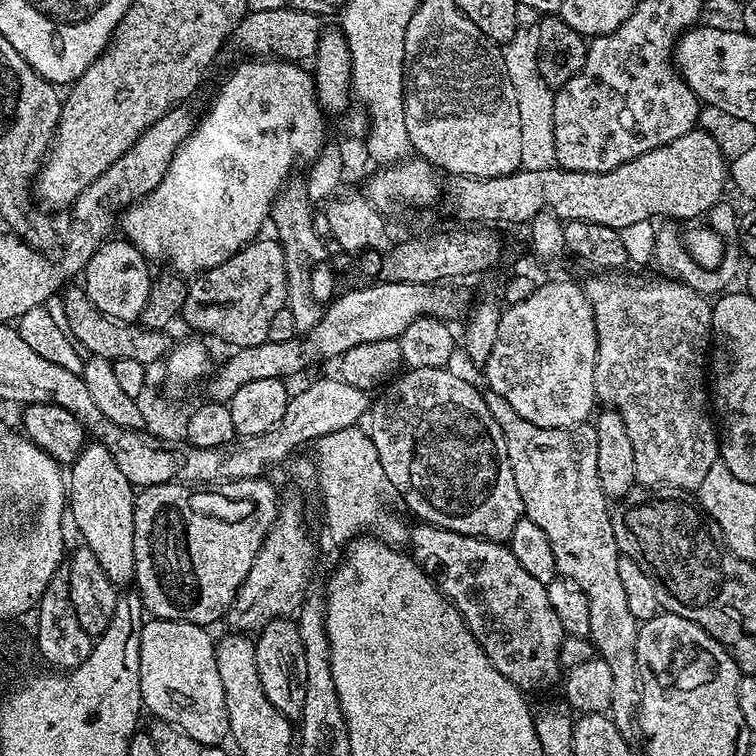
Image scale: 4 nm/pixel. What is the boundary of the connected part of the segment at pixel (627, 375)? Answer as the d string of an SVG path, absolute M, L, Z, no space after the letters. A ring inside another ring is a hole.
M596 274L593 280L583 281L582 287L594 314L596 327L596 363L594 364L594 390L596 399L611 411L622 414L626 434L630 434L630 446L634 446L634 463L638 474L637 485L649 490L695 490L700 487L702 478L710 471L710 466L718 463L720 441L718 428L710 411L710 388L706 383L706 357L710 352L712 339L712 304L709 297L695 292L690 286L679 284L672 279L660 279L654 284L635 284L632 280L611 280L611 275Z

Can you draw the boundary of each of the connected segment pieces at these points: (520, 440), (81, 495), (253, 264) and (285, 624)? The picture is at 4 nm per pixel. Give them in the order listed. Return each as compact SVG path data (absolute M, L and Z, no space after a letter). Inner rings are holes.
M488 390L484 392L484 401L502 434L506 438L506 454L510 458L510 470L514 470L514 482L518 482L518 494L522 494L524 516L534 521L537 526L546 530L546 538L550 538L550 546L554 549L554 562L559 575L572 580L586 594L590 602L590 630L595 655L610 666L610 674L614 677L614 691L610 693L611 715L614 726L618 726L618 734L629 742L638 736L640 718L640 675L638 674L638 634L640 624L630 614L630 606L626 603L626 590L622 590L622 578L618 578L618 562L621 555L614 538L614 526L610 501L604 495L602 482L598 482L598 434L591 423L575 424L572 428L543 428L526 422L502 398L502 394Z
M95 442L85 443L80 456L70 465L70 520L76 523L80 531L83 547L88 548L94 558L98 558L98 566L106 570L110 582L117 586L131 585L136 579L136 559L134 558L134 489L128 479L118 470L114 458L110 458L110 450Z
M275 238L264 239L244 245L229 260L200 273L188 284L179 315L196 331L193 333L221 336L233 349L268 342L274 314L288 303L288 271L284 245Z
M291 617L272 619L257 633L254 646L258 678L261 679L266 698L270 699L275 708L288 719L299 719L305 701L306 662L296 620Z

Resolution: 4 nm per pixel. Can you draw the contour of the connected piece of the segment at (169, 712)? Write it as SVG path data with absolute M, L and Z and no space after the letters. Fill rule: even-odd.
M145 619L140 626L140 698L145 709L156 715L157 721L172 724L199 744L221 743L228 736L226 698L222 690L222 678L218 678L216 645L207 627L187 624L185 620Z

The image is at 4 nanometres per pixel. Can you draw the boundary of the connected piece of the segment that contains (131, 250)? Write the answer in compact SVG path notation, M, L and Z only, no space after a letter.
M112 238L101 244L90 258L82 273L82 287L92 305L102 310L102 314L115 320L136 322L148 304L148 295L154 292L154 280L148 277L148 267L149 261L135 246L123 238Z

